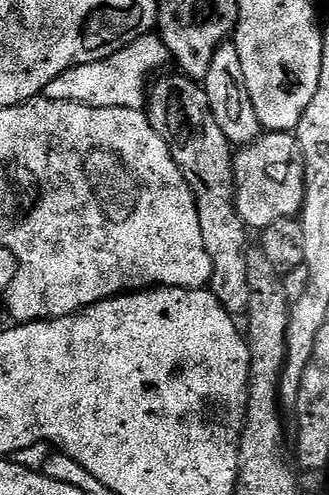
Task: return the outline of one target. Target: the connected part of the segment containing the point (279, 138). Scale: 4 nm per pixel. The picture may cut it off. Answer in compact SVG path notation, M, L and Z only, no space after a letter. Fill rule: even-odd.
M263 132L252 144L234 153L234 187L238 214L247 230L260 231L279 219L298 217L306 201L304 155L293 132Z

